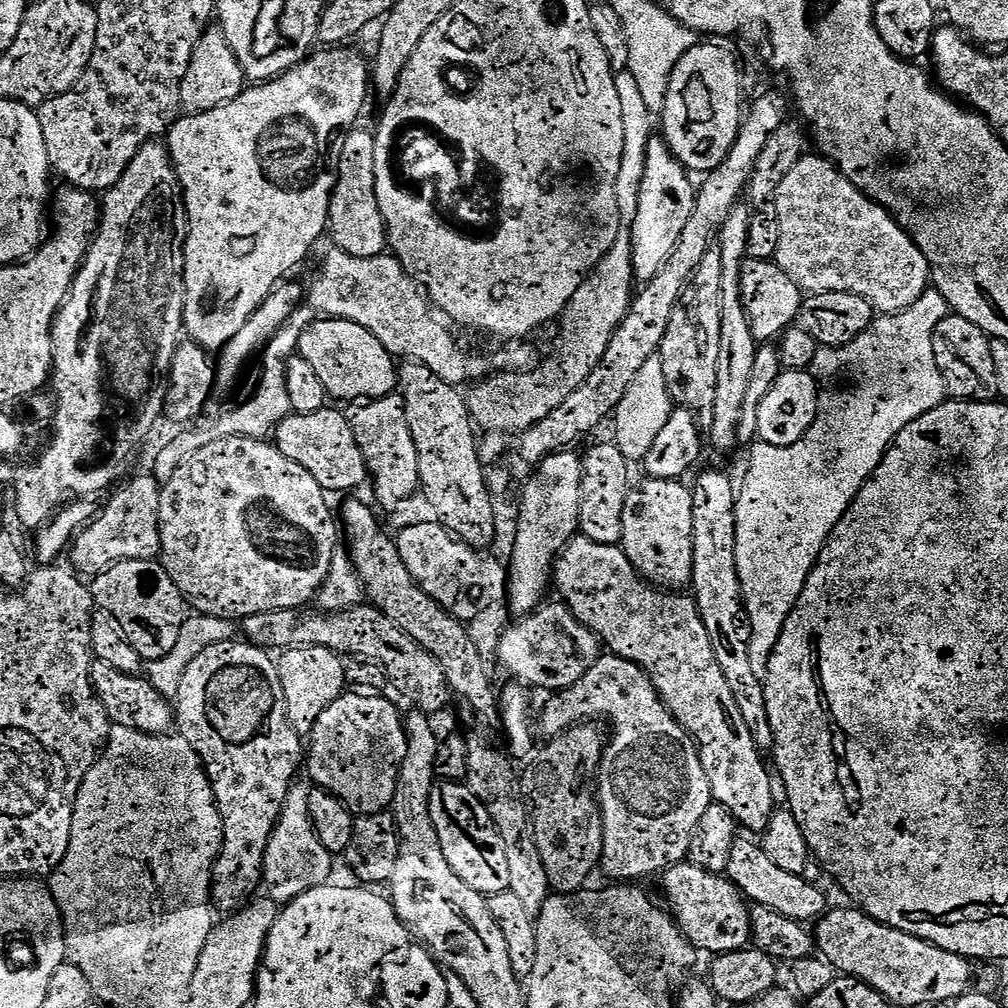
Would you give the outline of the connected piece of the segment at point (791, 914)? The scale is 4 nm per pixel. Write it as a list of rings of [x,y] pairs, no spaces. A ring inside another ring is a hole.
[[[737,839],[732,847],[726,875],[753,905],[770,906],[770,910],[778,910],[778,914],[786,914],[786,918],[815,922],[829,911],[830,903],[818,885],[811,884],[804,876],[790,874],[790,870],[782,870],[782,866],[778,866],[778,862],[774,862],[774,858],[770,858],[759,843]]]

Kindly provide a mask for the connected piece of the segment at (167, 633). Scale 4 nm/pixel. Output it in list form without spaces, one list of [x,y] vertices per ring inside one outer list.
[[[152,558],[118,562],[112,568],[107,568],[95,577],[94,592],[99,603],[107,606],[118,617],[127,639],[134,642],[139,655],[145,661],[156,660],[156,662],[160,662],[165,656],[169,656],[174,650],[174,646],[178,646],[180,631],[184,629],[184,621],[189,619],[190,611],[188,612],[188,604],[184,601],[184,592],[176,585],[175,578],[162,565],[155,564],[156,562]]]

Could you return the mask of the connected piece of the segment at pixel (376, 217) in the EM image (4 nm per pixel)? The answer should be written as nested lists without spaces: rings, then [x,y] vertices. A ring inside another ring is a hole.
[[[364,126],[357,127],[348,133],[342,147],[342,168],[336,189],[332,193],[332,206],[328,211],[330,236],[339,251],[350,254],[354,258],[374,258],[385,255],[384,228],[385,217],[380,211],[380,203],[376,200],[376,181],[378,165],[376,154],[378,145]]]

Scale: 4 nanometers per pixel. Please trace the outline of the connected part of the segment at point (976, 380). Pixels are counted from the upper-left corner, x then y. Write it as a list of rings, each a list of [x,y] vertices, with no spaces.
[[[950,314],[938,329],[942,343],[938,348],[940,372],[944,376],[944,386],[960,402],[988,402],[993,399],[991,384],[1000,384],[1000,375],[994,366],[992,340],[974,322]]]

